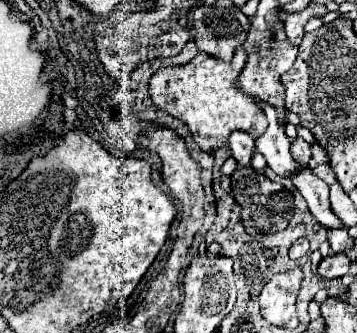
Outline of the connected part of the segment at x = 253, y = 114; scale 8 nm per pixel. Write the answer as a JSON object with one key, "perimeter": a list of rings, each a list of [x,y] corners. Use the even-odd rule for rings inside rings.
{"perimeter":[[[242,48],[234,54],[232,62],[224,62],[204,52],[198,52],[198,56],[190,64],[168,68],[158,72],[158,76],[152,76],[150,80],[152,102],[156,102],[160,110],[188,124],[196,144],[204,152],[212,152],[220,146],[226,146],[234,130],[260,136],[268,128],[268,120],[262,108],[256,102],[252,102],[246,94],[240,94],[240,90],[236,88],[236,80],[244,66],[246,52]]]}

